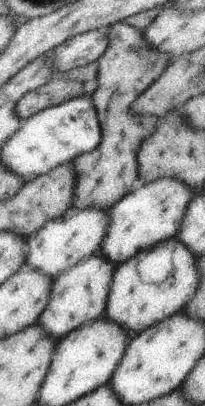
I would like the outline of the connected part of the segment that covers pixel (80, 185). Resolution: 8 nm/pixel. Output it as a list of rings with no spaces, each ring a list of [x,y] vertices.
[[[123,21],[112,23],[106,29],[110,45],[98,60],[98,89],[92,94],[92,103],[98,111],[100,144],[96,150],[80,155],[71,162],[76,173],[72,211],[102,209],[108,212],[121,198],[131,193],[140,184],[140,147],[146,139],[150,139],[150,135],[156,133],[161,123],[161,119],[156,116],[134,118],[130,107],[162,75],[172,60],[165,58],[158,49],[148,47],[148,43],[144,41],[144,32],[138,27],[132,27]]]

